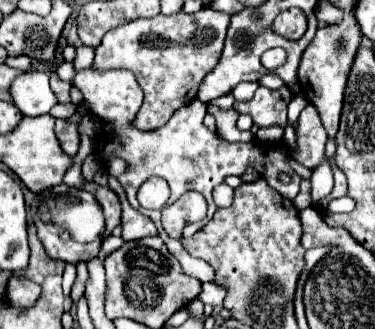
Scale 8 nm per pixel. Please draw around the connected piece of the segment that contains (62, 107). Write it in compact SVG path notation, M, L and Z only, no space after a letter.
M55 104L53 108L51 108L51 116L53 118L69 118L69 116L73 116L75 114L75 110L77 110L77 106L75 104Z

